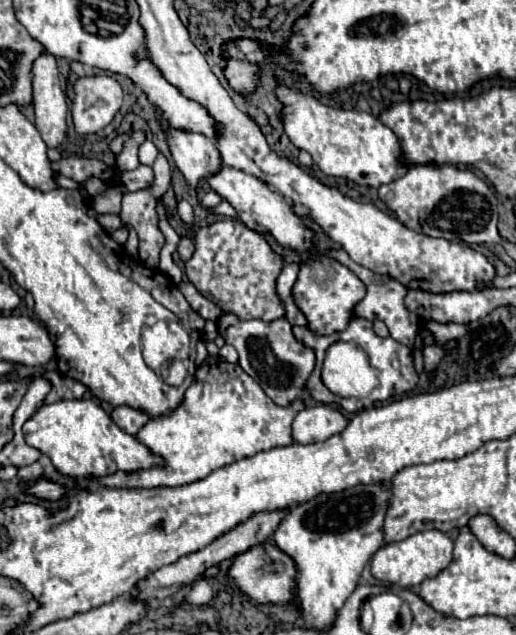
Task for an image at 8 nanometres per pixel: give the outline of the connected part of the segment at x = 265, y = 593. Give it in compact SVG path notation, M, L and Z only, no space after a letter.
M269 543L255 545L249 551L237 555L229 575L235 579L239 589L257 603L289 603L295 601L295 567L287 553Z

